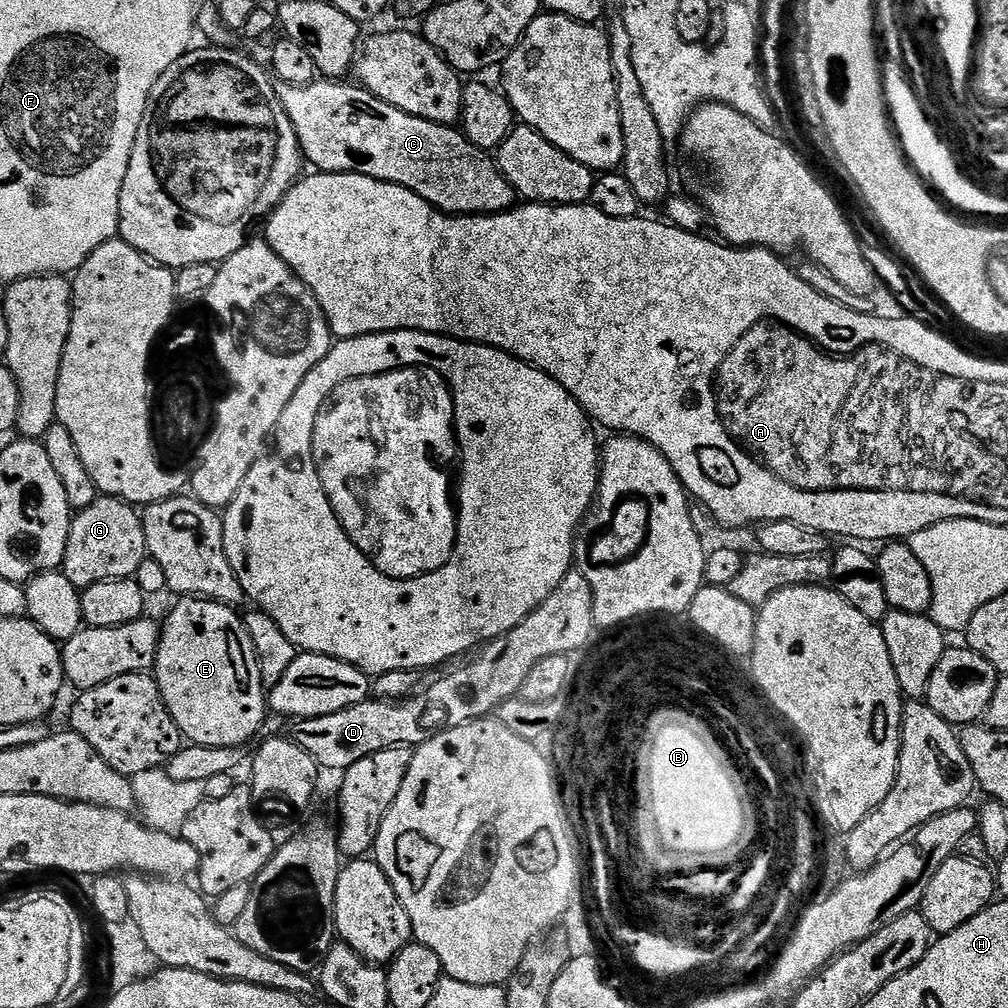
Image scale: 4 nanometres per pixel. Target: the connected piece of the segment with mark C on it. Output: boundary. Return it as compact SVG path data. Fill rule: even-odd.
M320 78L301 88L294 88L281 80L275 81L276 93L290 118L303 159L307 163L309 160L314 166L313 169L322 172L357 172L375 180L397 184L449 214L474 216L507 212L517 203L516 192L508 179L500 173L495 159L481 148L472 145L464 137L463 131L447 124L435 124L406 114L382 102L367 88L355 83L344 83L348 82Z

